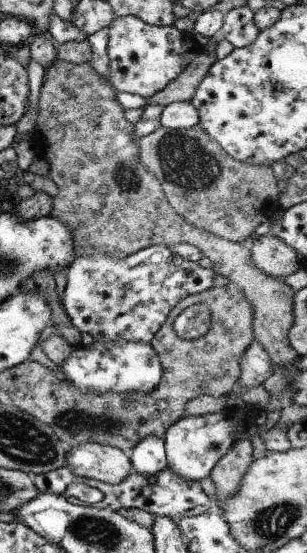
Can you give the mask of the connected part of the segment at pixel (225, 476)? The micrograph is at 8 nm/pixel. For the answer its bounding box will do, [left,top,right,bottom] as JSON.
[210,440,252,499]

